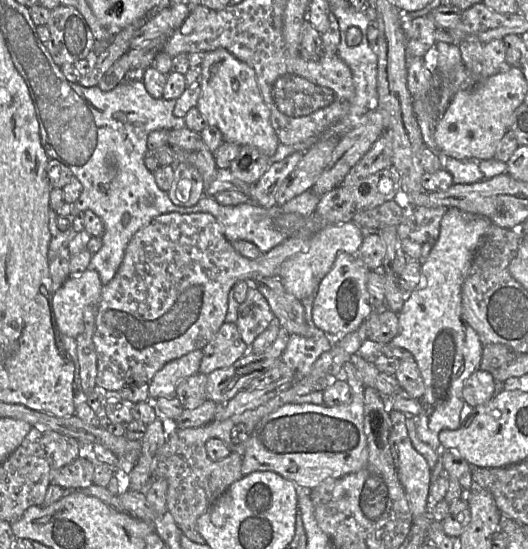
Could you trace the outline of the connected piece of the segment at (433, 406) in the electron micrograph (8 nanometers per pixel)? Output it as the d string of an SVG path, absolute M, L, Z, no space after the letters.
M448 207L440 223L437 242L421 267L418 287L406 295L398 317L398 333L388 343L408 350L417 363L425 392L416 432L421 441L439 449L439 433L461 427L460 412L465 404L462 389L466 379L479 370L483 345L462 314L462 285L482 238L492 222L485 216Z

